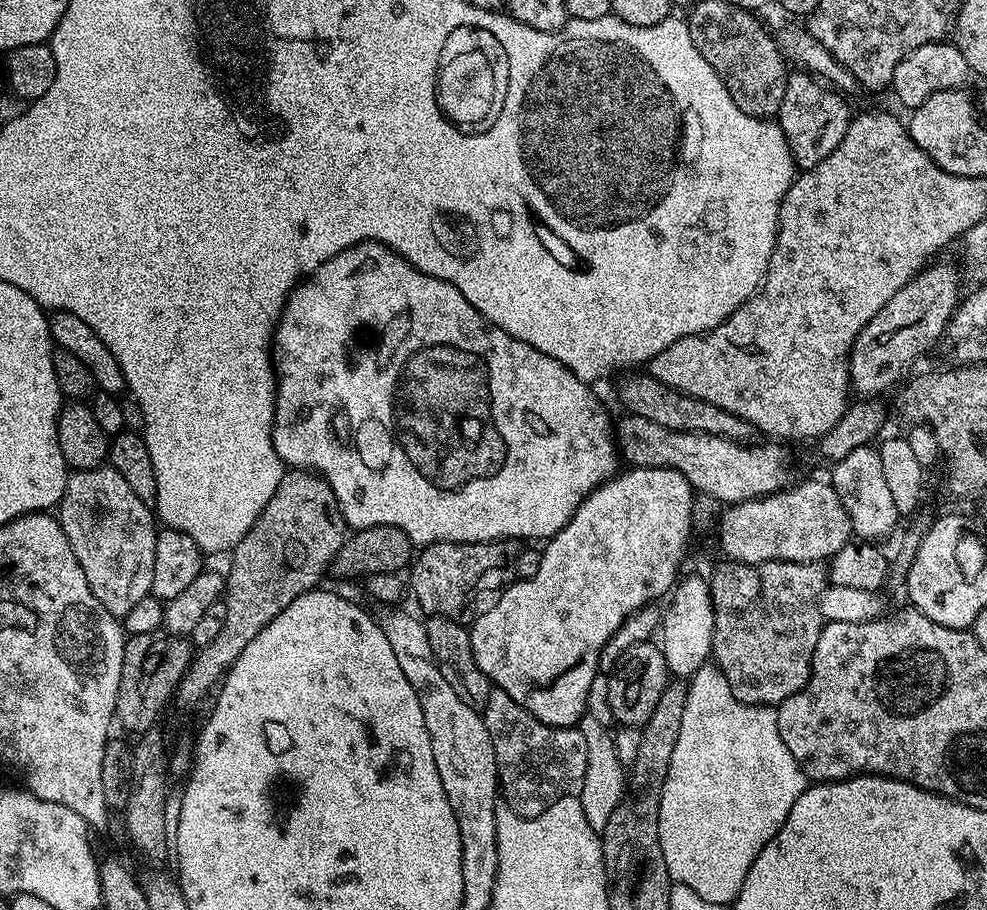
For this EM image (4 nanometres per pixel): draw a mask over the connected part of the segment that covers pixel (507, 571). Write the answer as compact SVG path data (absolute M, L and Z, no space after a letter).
M513 539L488 540L485 544L432 542L429 548L420 548L411 562L410 596L416 599L421 613L471 625L483 612L490 610L490 606L498 602L500 593L513 583L520 551Z

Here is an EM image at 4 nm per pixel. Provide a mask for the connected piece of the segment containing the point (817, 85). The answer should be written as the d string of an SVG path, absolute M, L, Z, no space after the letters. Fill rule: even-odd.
M796 70L789 75L786 90L782 94L778 123L790 146L797 169L818 166L818 162L822 162L822 158L826 158L826 154L830 154L830 150L842 142L842 134L846 134L850 119L848 104L844 100L847 99L841 93L806 72Z

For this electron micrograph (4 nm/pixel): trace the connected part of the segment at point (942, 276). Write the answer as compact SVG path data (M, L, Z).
M936 263L921 268L910 282L906 282L906 286L902 286L902 290L898 290L898 294L894 294L894 298L890 298L890 302L886 302L886 306L882 306L882 310L878 310L878 314L874 314L874 318L870 318L868 325L858 334L852 353L848 355L850 388L857 397L876 398L884 394L880 392L887 388L895 389L909 375L908 367L935 340L937 343L943 337L948 320L962 299L961 273L958 268L956 273L952 264Z

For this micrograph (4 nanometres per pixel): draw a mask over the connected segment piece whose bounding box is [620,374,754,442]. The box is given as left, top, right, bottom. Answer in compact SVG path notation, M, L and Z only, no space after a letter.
M647 374L630 377L620 388L620 400L628 407L625 409L631 415L650 418L650 422L658 422L658 426L666 426L675 432L701 432L741 442L751 441L754 436L754 429L750 422L746 422L710 402L668 388Z

